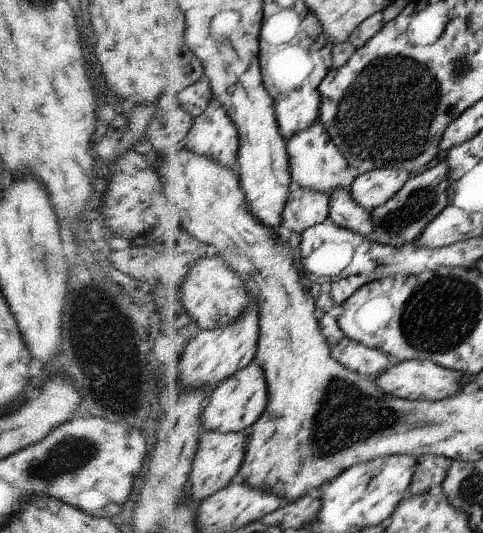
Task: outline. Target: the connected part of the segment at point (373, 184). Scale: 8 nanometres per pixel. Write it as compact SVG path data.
M405 168L374 169L357 174L351 189L355 199L372 213L392 200L410 179L410 171Z

